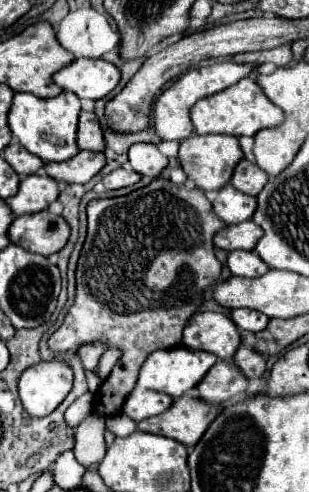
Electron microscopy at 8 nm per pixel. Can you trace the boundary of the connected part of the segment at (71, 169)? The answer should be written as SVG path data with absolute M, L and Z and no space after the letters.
M79 152L71 162L61 162L59 166L47 166L45 164L45 174L55 178L57 182L67 182L67 184L85 184L89 182L95 174L101 172L105 166L105 154L103 152Z

